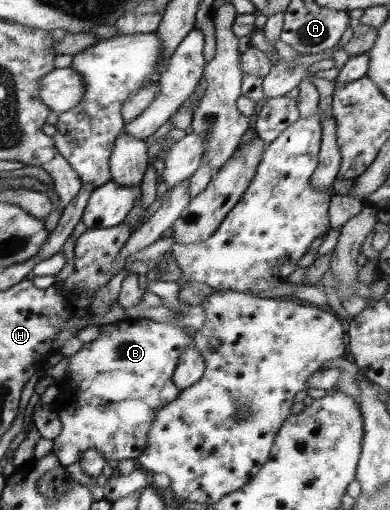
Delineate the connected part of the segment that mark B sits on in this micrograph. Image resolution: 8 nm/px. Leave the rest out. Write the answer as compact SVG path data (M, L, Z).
M181 302L179 311L175 312L176 322L129 322L117 321L117 324L101 325L97 340L85 343L75 354L67 357L67 373L60 384L60 393L51 404L59 416L62 430L53 440L52 454L58 459L61 467L79 461L81 454L89 450L99 450L107 462L134 459L145 449L145 439L155 419L155 412L163 404L175 400L181 389L174 383L173 373L179 362L179 355L193 341L194 334L204 325L205 313L202 304L189 305Z

